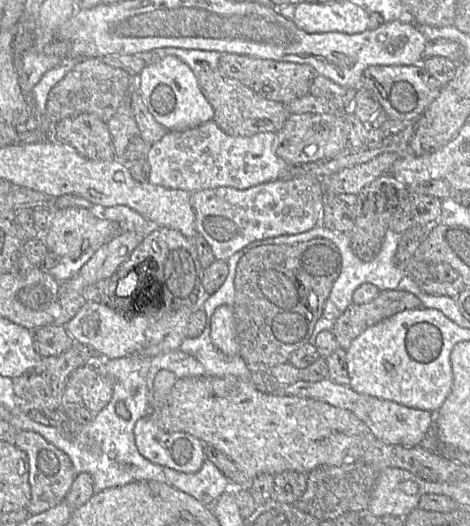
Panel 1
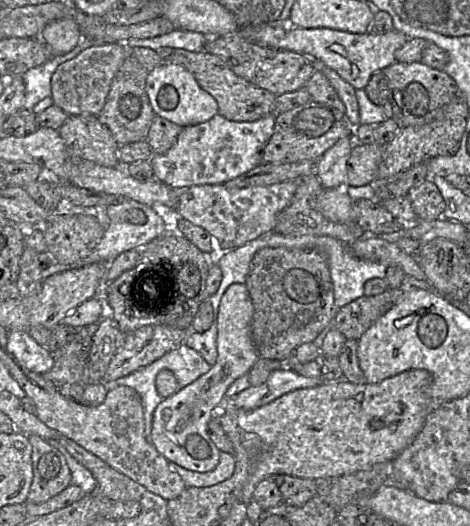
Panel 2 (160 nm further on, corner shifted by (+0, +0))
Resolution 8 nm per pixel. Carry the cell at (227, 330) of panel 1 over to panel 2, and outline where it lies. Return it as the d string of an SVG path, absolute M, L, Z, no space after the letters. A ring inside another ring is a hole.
M245 284L230 285L223 294L217 315L217 360L211 369L197 380L179 389L172 396L164 399L153 414L152 429L149 440L156 450L169 462L175 463L187 470L205 473L215 469L219 462L220 451L208 435L208 424L219 409L229 386L241 376L248 374L259 355L251 337L253 305Z

